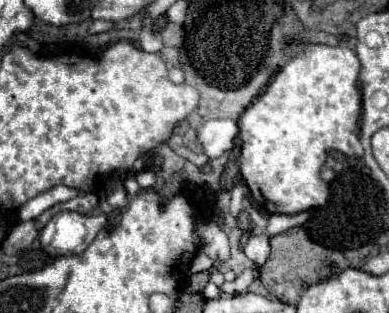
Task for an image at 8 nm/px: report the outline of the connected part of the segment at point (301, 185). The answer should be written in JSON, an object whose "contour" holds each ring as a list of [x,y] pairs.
{"contour":[[[344,45],[295,46],[291,48],[291,60],[279,70],[267,90],[243,112],[239,118],[241,156],[239,170],[249,186],[253,198],[265,206],[269,214],[297,214],[311,208],[321,208],[329,198],[329,184],[321,178],[321,168],[331,150],[347,156],[363,156],[359,142],[359,116],[361,116],[361,92],[357,88],[359,58]]]}

